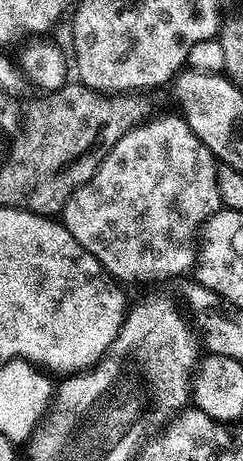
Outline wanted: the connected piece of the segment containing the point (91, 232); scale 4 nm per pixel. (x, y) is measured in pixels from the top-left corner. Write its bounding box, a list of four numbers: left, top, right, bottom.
[63,114,223,282]

